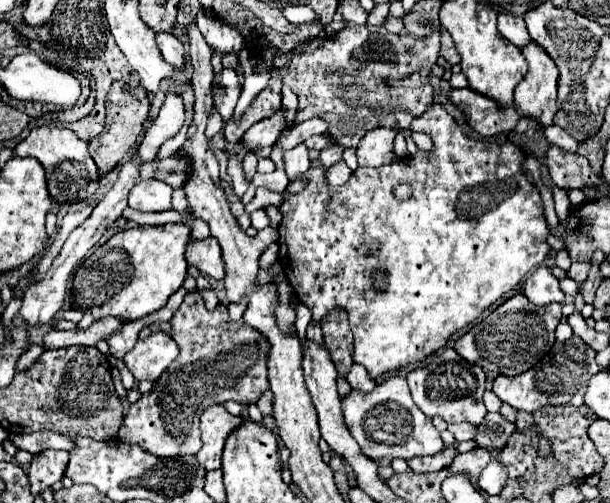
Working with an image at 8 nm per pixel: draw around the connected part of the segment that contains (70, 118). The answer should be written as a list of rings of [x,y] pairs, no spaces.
[[[91,89],[90,96],[88,100],[80,107],[72,107],[67,108],[63,111],[57,113],[56,121],[65,124],[65,123],[72,123],[78,121],[79,119],[83,118],[87,115],[87,112],[90,112],[90,104],[94,104],[95,101],[95,90]]]

